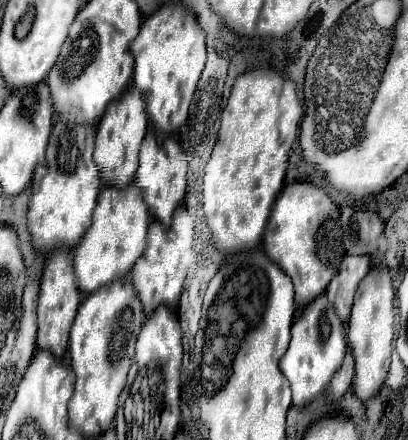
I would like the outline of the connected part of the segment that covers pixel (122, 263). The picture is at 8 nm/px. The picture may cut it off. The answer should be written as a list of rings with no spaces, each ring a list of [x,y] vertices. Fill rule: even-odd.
[[[130,184],[128,188],[104,188],[94,208],[92,226],[74,250],[76,284],[80,292],[92,294],[104,284],[110,284],[112,280],[120,280],[120,276],[126,276],[146,248],[146,232],[150,222],[152,216],[142,200],[140,188],[136,188],[134,184]]]

